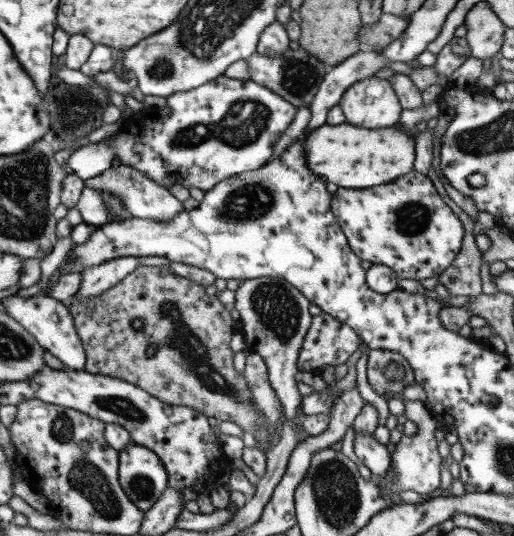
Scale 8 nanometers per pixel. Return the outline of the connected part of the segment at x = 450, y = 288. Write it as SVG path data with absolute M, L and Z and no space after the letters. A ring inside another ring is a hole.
M449 202L455 215L462 223L463 237L460 250L455 254L452 262L438 274L437 284L442 285L449 296L475 297L481 293L480 254L475 245L474 223L460 209Z

